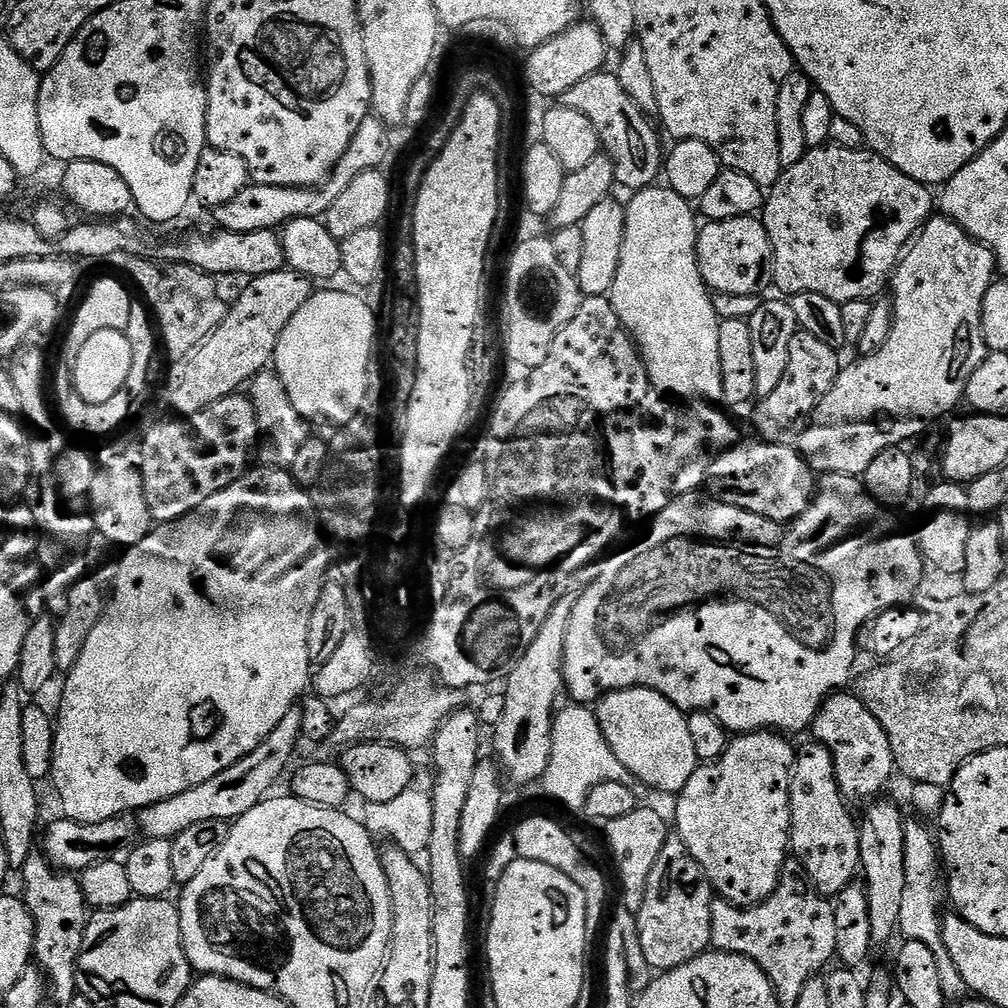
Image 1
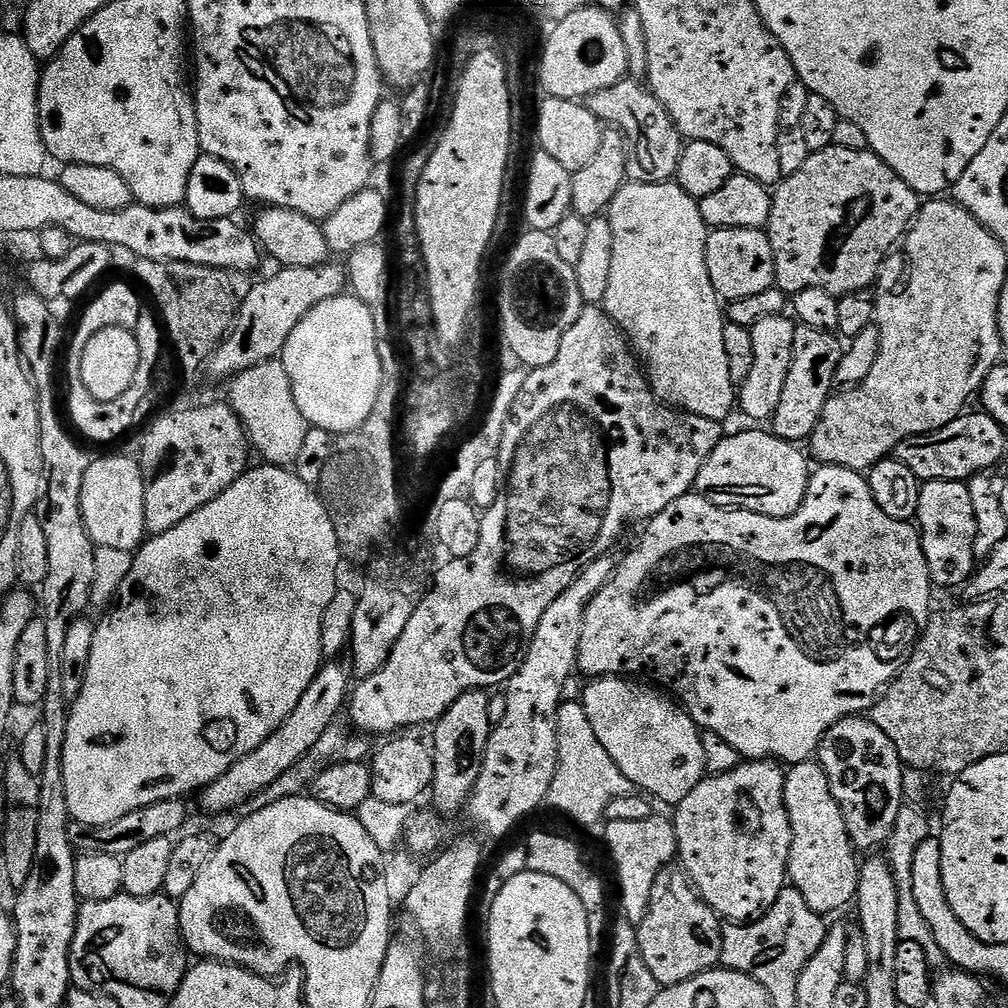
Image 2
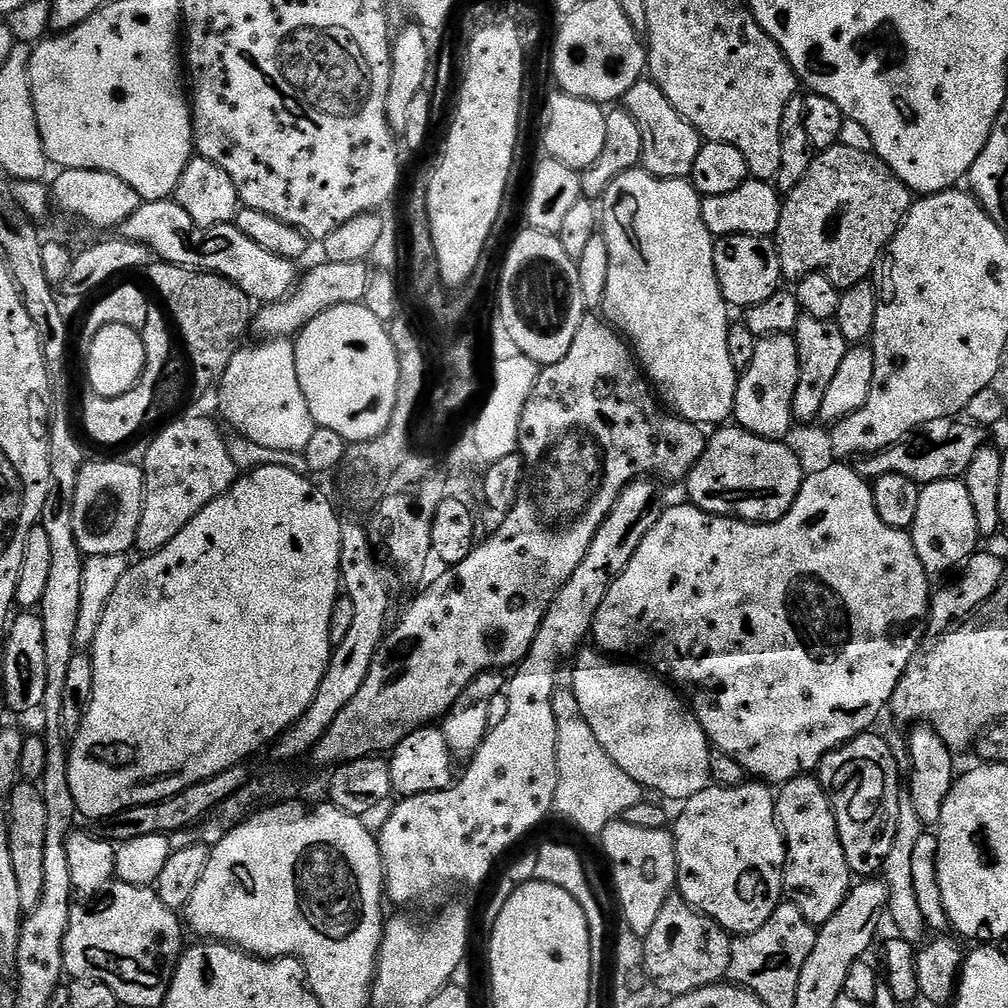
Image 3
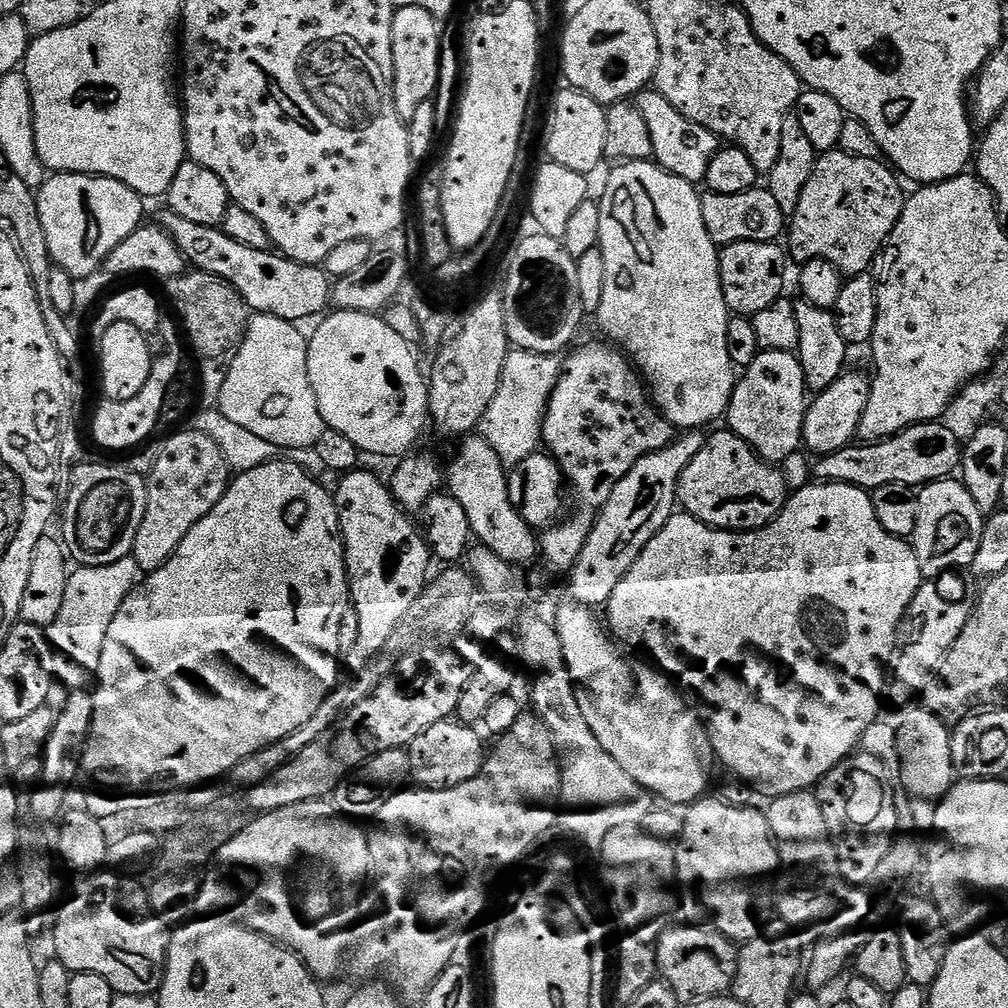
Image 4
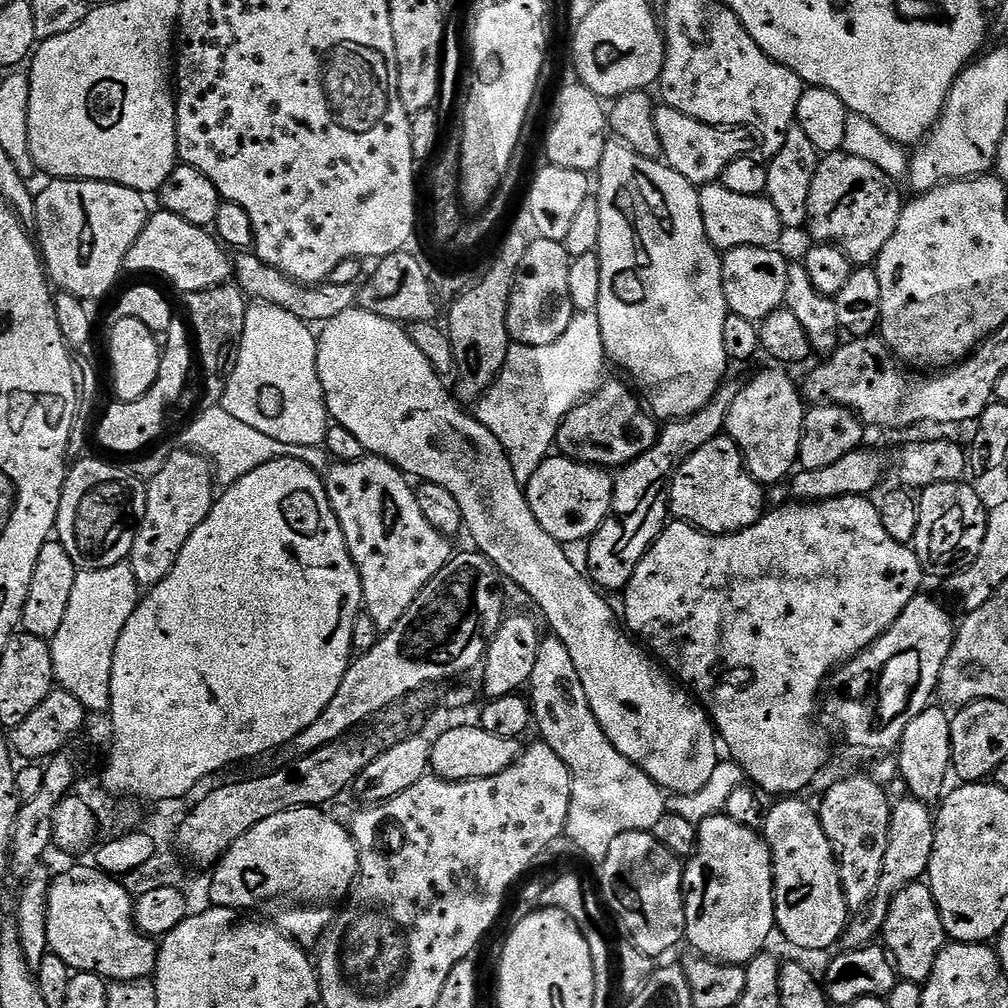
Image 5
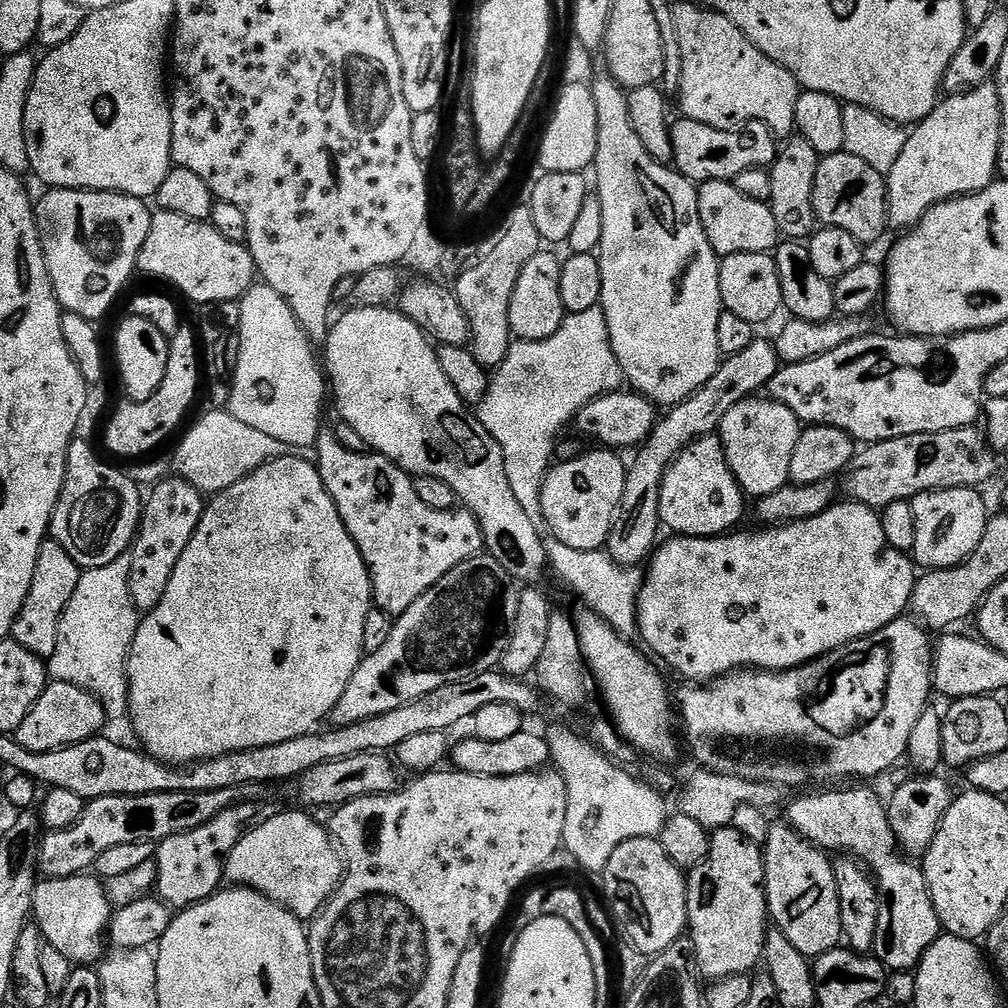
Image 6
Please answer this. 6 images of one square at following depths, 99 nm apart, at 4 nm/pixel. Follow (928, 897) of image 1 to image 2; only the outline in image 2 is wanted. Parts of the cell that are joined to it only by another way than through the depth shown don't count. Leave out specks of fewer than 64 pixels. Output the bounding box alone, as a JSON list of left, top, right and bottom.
[886,803,946,970]

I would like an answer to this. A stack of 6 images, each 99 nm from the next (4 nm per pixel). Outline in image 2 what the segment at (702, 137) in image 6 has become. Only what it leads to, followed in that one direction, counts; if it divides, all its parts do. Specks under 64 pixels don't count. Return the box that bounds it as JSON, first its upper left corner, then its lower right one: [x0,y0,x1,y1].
[586,78,686,184]

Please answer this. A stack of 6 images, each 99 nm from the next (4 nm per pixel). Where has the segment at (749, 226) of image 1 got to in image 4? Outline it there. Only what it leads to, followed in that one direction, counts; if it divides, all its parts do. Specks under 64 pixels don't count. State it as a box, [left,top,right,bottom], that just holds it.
[719,242,788,318]

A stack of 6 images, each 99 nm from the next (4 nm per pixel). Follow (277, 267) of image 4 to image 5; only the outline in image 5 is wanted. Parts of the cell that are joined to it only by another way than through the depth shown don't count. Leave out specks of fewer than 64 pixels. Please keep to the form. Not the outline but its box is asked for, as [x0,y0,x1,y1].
[234,254,358,322]

